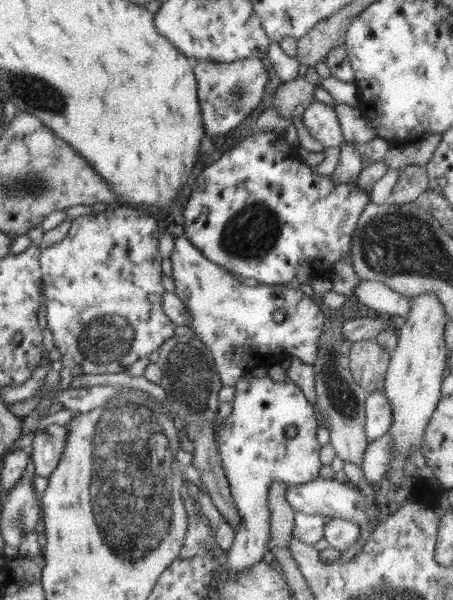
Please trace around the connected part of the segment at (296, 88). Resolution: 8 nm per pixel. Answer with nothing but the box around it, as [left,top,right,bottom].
[272,76,316,117]

